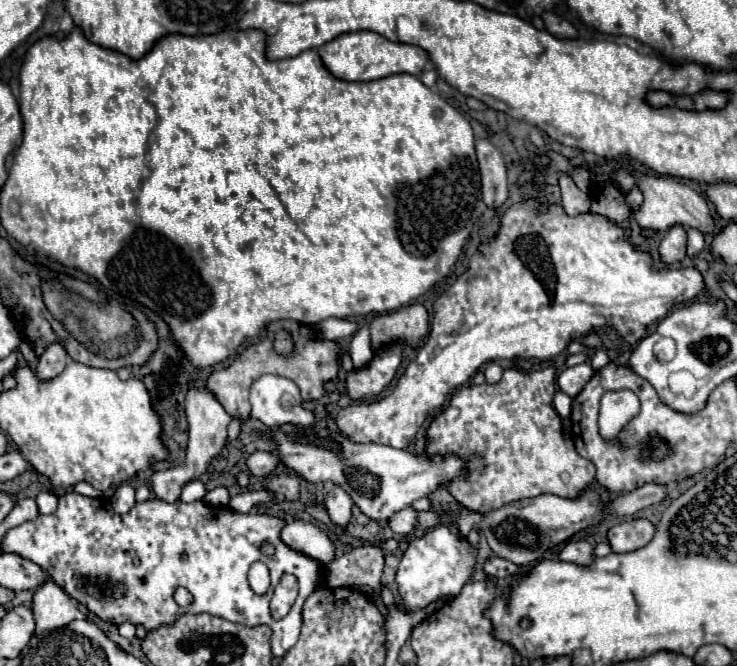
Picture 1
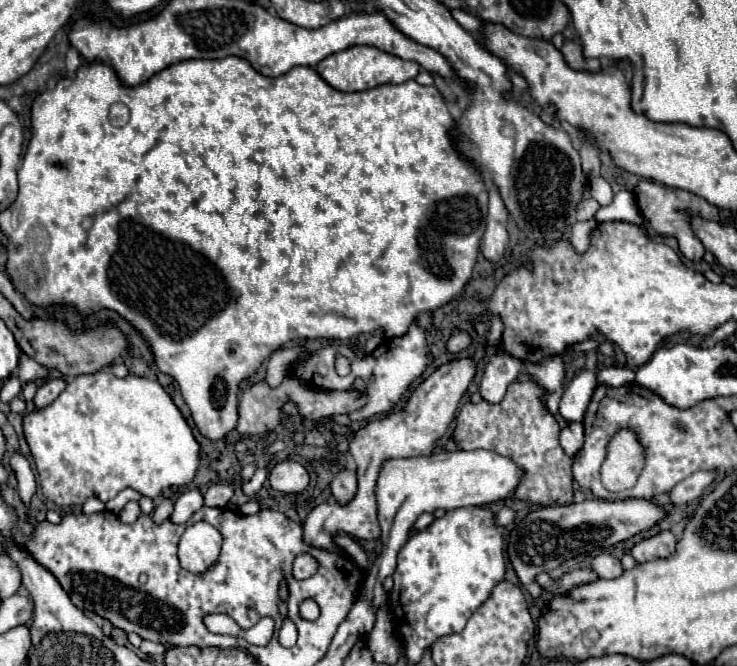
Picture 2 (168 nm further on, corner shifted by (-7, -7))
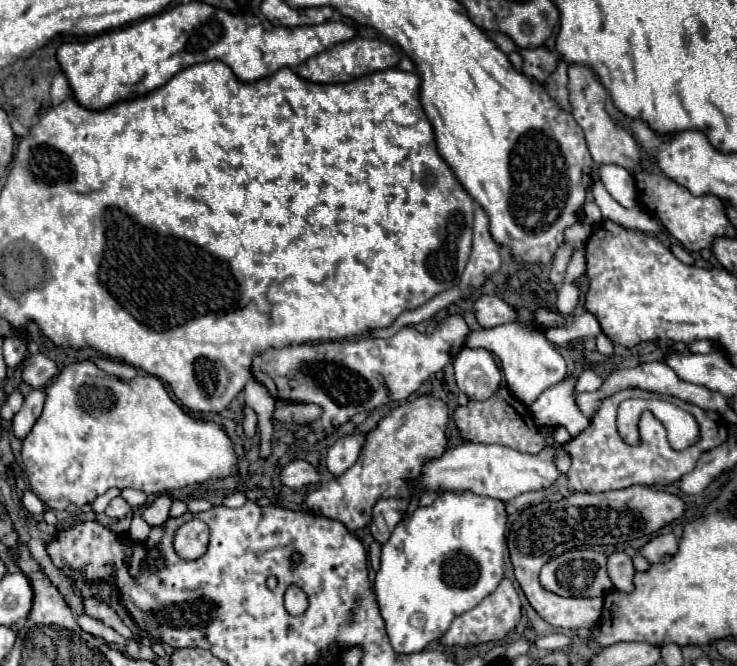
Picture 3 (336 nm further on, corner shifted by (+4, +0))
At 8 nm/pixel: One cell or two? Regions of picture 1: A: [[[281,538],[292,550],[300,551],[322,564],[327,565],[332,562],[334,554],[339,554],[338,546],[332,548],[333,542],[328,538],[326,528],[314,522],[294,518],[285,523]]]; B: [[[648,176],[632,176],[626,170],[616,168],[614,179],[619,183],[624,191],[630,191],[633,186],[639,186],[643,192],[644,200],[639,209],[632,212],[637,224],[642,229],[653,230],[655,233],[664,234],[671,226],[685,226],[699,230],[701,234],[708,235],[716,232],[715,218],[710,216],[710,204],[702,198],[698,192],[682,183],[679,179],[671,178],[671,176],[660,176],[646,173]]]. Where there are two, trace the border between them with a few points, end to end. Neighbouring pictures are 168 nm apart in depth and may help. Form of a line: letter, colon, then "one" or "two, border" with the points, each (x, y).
A: one
B: one

